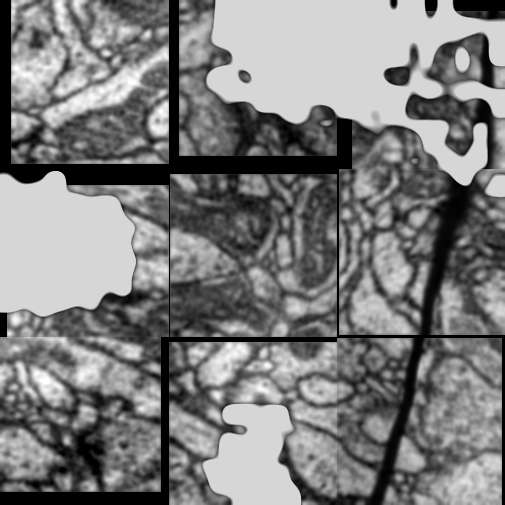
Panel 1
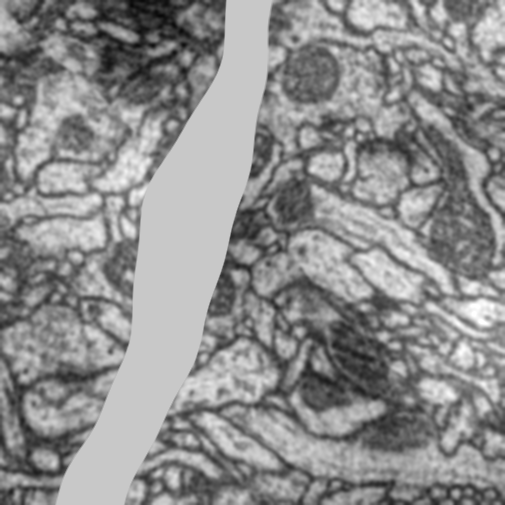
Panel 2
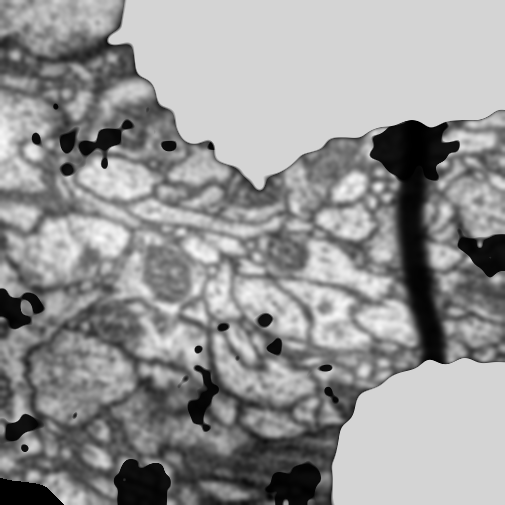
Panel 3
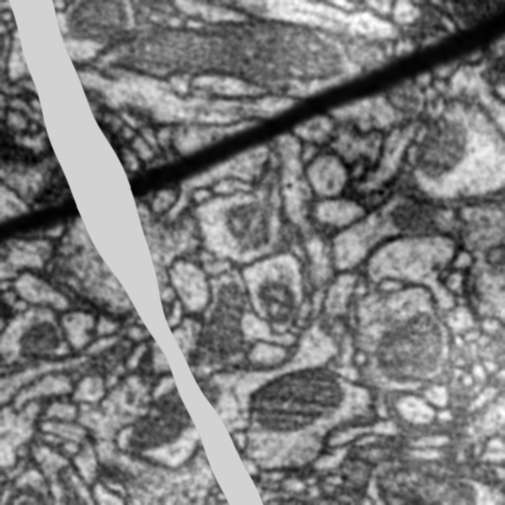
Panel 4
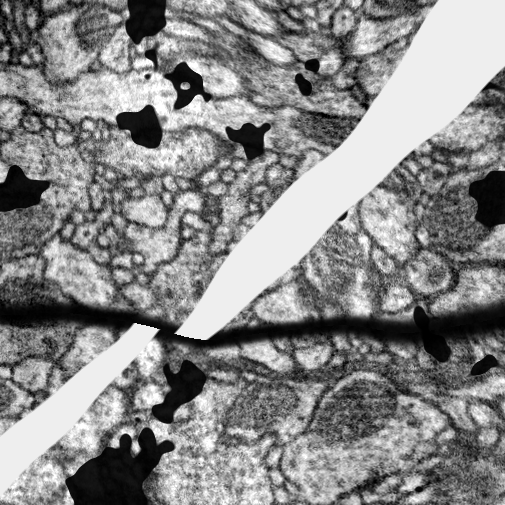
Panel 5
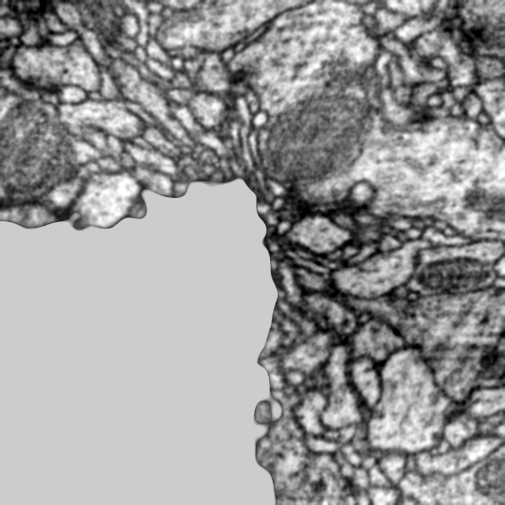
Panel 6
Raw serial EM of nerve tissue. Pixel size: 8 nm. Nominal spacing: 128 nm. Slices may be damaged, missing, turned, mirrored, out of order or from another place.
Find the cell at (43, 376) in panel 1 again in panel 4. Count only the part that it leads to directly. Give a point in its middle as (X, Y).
(263, 3)

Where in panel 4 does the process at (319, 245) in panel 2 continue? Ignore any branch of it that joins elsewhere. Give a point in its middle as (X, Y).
(222, 188)

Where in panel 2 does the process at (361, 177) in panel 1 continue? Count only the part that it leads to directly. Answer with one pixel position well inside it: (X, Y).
(150, 135)

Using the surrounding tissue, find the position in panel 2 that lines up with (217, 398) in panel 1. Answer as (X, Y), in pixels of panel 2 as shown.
(262, 393)

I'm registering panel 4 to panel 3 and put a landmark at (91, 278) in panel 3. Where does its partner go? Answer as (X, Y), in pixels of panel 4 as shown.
(422, 142)

